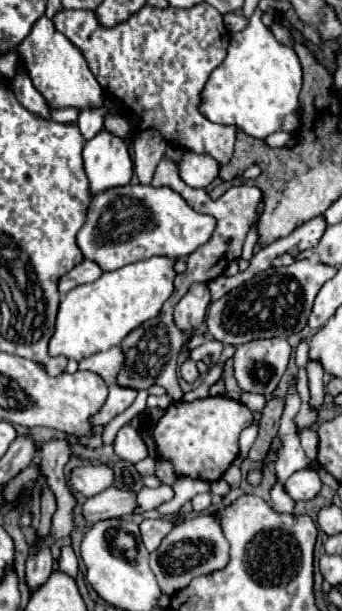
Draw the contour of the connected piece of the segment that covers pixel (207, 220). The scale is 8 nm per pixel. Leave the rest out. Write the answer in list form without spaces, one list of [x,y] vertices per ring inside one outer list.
[[[123,185],[97,193],[89,205],[87,223],[77,235],[77,245],[85,259],[97,261],[103,271],[113,271],[123,265],[149,259],[153,255],[183,259],[205,245],[217,221],[213,215],[197,213],[171,187]]]

